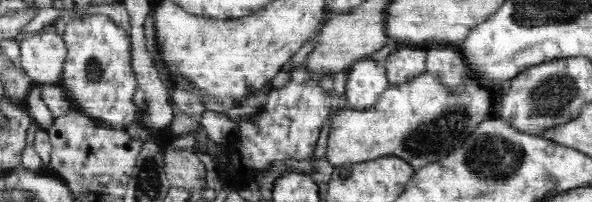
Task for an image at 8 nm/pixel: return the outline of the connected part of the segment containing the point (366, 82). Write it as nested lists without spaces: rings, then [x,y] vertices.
[[[372,57],[355,60],[345,70],[345,80],[347,102],[344,108],[356,111],[375,104],[389,83],[384,63]]]

